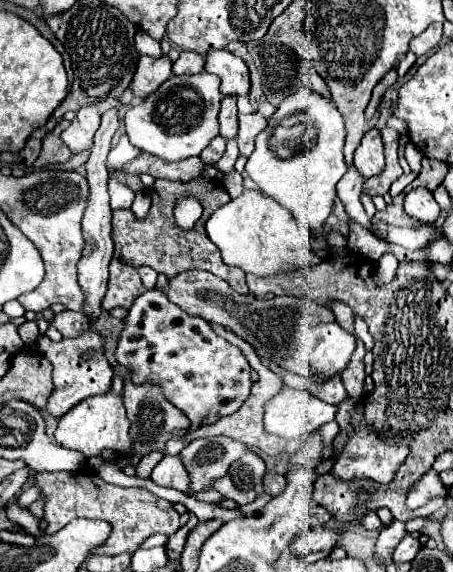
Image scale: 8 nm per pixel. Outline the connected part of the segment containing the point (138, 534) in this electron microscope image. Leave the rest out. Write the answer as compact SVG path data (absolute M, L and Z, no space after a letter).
M57 471L57 473L37 473L37 481L41 487L41 495L47 497L45 503L45 521L47 521L47 533L57 533L67 523L71 523L77 517L89 517L89 519L103 519L113 525L113 533L101 545L95 553L97 555L119 555L119 553L133 553L139 549L139 545L155 535L173 535L179 525L179 513L173 509L173 505L165 499L159 499L151 491L143 487L117 487L111 483L105 483L95 473L85 471Z

